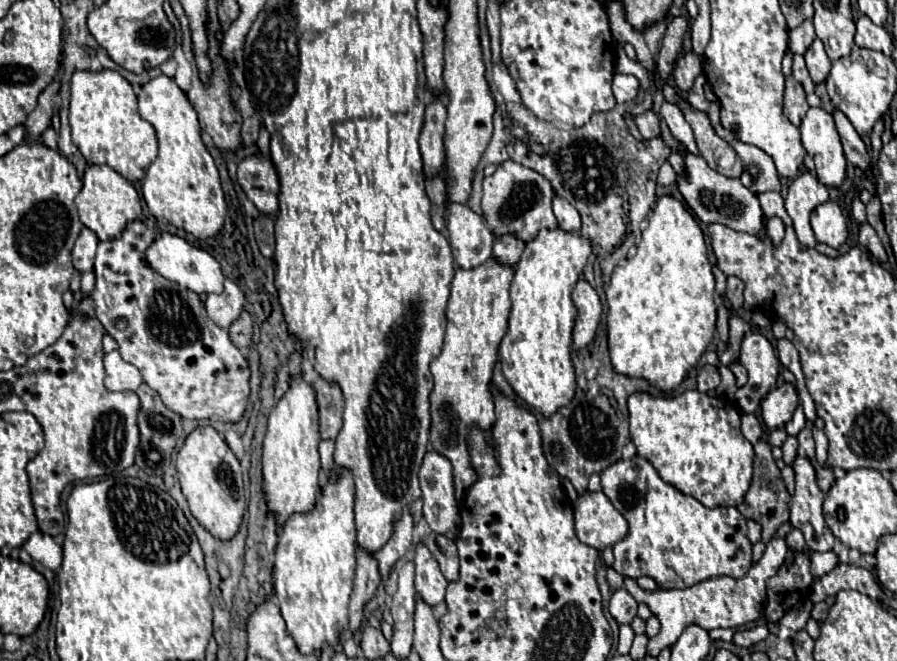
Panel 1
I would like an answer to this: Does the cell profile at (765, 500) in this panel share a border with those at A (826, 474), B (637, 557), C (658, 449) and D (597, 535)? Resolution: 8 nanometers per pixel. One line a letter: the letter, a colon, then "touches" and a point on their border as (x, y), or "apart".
A: apart
B: touches (741, 512)
C: touches (751, 476)
D: apart

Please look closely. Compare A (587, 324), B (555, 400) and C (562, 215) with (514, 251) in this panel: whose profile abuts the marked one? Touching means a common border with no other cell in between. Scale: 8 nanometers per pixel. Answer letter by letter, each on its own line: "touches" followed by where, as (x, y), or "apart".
A: apart
B: touches (520, 255)
C: apart

